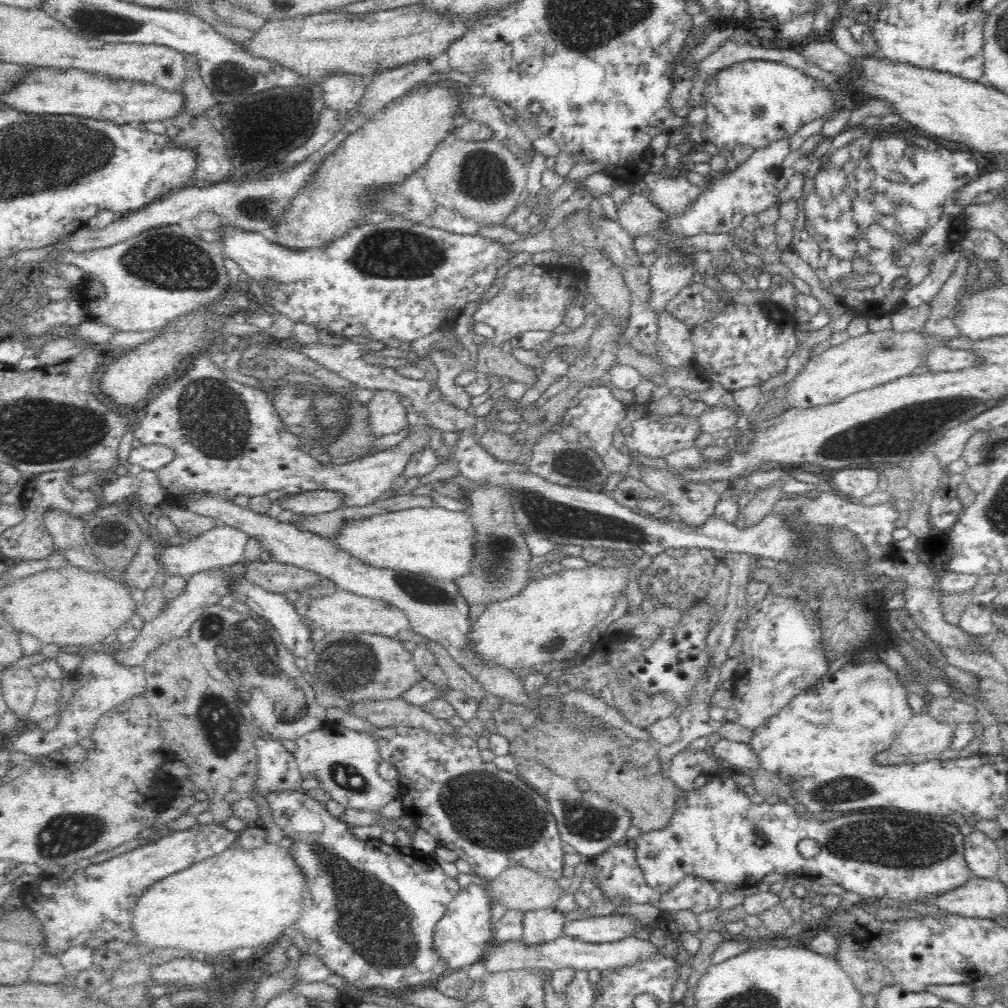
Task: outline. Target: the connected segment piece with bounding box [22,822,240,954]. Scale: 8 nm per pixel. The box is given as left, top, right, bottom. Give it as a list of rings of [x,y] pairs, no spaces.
[[[214,822],[210,824],[197,824],[183,831],[166,833],[164,837],[158,839],[155,843],[150,843],[131,851],[120,853],[119,856],[112,857],[109,860],[100,863],[92,863],[86,868],[76,870],[67,880],[44,879],[41,885],[31,891],[23,892],[23,908],[28,909],[42,923],[44,927],[44,939],[46,939],[46,953],[58,952],[62,954],[72,948],[72,946],[83,946],[96,949],[102,949],[109,941],[124,941],[132,943],[135,940],[134,930],[132,929],[133,909],[136,902],[150,888],[154,882],[162,878],[177,874],[197,862],[202,862],[224,852],[228,847],[235,846],[240,837],[239,832],[226,829],[223,824],[217,825]]]

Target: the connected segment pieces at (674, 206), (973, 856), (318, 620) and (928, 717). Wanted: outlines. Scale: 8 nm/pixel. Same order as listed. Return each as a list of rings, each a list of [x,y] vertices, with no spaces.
[[[649,172],[642,184],[648,186],[651,202],[660,210],[670,214],[680,214],[692,202],[698,200],[703,185],[692,184],[686,176],[677,177],[675,173]]]
[[[978,829],[970,830],[965,836],[964,856],[971,877],[997,879],[999,852],[994,839]]]
[[[338,589],[334,594],[312,598],[310,604],[308,604],[308,612],[306,612],[305,618],[308,622],[314,623],[316,626],[325,630],[326,633],[334,631],[367,632],[370,634],[381,634],[395,639],[411,636],[408,616],[400,611],[400,609],[388,605],[382,599],[360,596],[344,589]]]
[[[926,711],[914,714],[890,749],[905,757],[912,754],[937,757],[951,747],[955,728],[956,725],[944,724]]]

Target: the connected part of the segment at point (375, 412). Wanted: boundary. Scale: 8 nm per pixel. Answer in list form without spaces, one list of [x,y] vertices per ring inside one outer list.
[[[374,389],[374,397],[367,404],[371,432],[382,438],[408,428],[408,411],[402,406],[403,396],[392,391]]]

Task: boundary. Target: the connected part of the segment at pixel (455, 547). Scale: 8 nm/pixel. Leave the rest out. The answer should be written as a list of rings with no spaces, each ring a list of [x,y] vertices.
[[[412,507],[346,522],[333,544],[364,563],[454,581],[470,572],[477,533],[469,512],[447,508]]]

